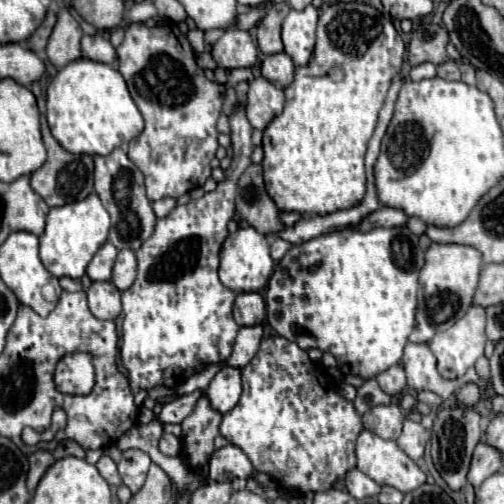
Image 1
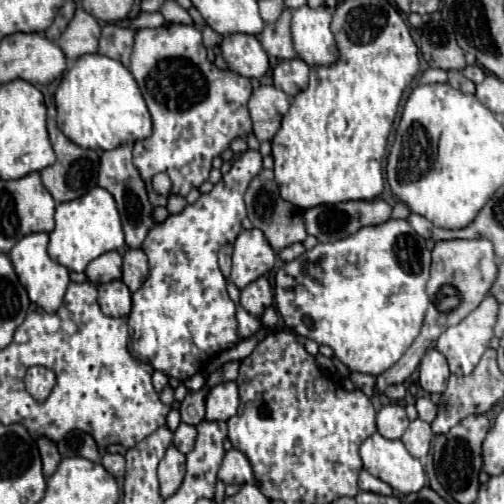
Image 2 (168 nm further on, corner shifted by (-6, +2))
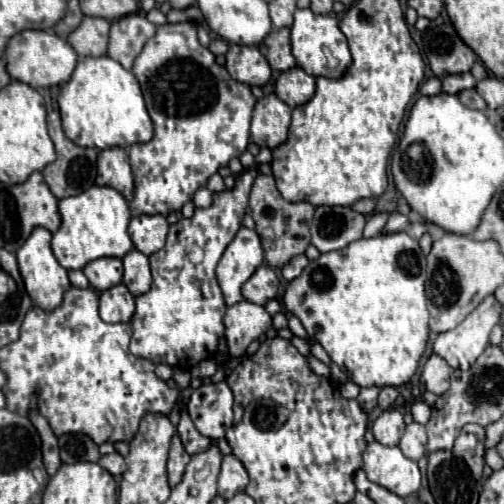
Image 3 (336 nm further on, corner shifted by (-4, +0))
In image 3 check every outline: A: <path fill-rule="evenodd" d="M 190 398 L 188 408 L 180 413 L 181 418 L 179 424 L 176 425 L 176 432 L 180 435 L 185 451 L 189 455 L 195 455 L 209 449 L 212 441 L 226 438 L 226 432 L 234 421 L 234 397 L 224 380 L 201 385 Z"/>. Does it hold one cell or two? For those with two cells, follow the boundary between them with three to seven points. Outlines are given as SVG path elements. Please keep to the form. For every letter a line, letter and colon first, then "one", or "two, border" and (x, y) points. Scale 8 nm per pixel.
A: two, border (186, 409), (193, 425), (203, 435), (212, 440)

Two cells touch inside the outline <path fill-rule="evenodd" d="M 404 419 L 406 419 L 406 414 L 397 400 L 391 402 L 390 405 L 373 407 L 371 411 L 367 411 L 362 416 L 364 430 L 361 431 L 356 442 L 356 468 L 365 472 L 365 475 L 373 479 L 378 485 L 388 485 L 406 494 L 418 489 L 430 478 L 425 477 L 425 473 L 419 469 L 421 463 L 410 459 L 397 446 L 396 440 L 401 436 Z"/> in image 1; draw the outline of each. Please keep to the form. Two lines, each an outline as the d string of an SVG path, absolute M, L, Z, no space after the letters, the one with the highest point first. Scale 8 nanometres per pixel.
M397 400L390 405L373 407L362 416L364 430L372 431L383 439L397 440L401 436L406 414Z
M361 431L356 442L356 468L365 472L369 478L378 485L394 487L401 493L409 493L424 485L430 478L425 477L425 473L419 469L421 463L413 461L397 446L396 440L383 439L380 435L375 435L372 431Z

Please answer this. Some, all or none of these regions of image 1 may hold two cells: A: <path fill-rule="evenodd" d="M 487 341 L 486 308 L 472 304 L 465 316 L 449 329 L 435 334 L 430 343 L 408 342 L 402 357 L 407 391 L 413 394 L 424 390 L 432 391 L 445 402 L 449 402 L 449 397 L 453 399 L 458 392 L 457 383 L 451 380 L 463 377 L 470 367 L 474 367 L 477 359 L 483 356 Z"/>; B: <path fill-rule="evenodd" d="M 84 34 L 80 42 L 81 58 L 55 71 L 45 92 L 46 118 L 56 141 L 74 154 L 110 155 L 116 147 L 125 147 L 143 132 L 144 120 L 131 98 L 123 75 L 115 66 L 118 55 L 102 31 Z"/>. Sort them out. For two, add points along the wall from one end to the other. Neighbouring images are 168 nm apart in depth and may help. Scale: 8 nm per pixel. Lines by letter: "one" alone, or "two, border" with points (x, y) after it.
A: two, border (428, 344), (428, 348), (436, 359), (438, 372), (444, 378), (449, 377), (451, 379)
B: two, border (81, 56), (98, 60), (114, 65)

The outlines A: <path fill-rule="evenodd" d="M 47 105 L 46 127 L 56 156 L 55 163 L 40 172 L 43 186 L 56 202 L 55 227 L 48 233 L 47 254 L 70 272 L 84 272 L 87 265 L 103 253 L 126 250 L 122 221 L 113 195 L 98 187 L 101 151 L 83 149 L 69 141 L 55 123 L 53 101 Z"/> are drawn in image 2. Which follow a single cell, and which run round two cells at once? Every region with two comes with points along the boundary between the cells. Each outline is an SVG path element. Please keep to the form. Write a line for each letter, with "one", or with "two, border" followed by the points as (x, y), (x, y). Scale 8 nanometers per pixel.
A: two, border (97, 186), (93, 186), (73, 200), (66, 200), (56, 204)

